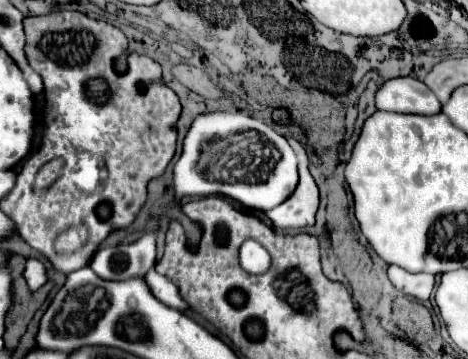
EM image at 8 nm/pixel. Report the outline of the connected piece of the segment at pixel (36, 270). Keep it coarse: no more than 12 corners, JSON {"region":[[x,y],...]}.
{"region":[[27,259],[23,277],[29,289],[47,281],[43,263]]}

